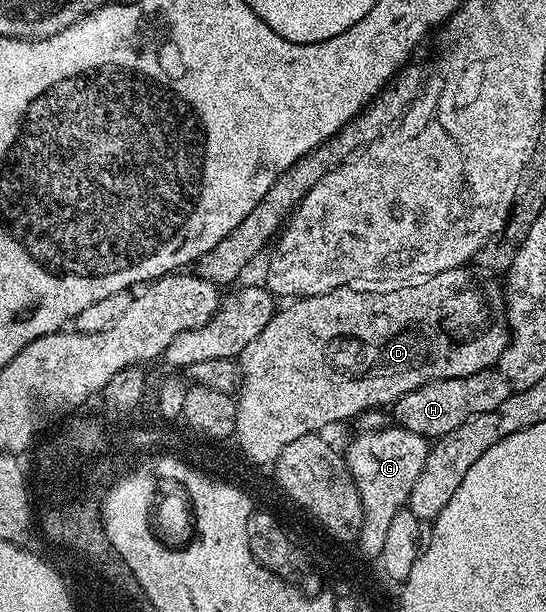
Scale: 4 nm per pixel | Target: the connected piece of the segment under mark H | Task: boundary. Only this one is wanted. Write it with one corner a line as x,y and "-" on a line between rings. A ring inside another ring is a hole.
497,370
468,374
464,378
444,378
436,382
428,382
401,396
392,406
392,416
394,412
395,418
398,419
395,420
397,427
412,430
412,434
420,434
427,438
441,438
456,430
456,426
464,426
468,418
476,418
476,414
488,414
488,410
496,410
496,406
500,406
500,402
504,402
504,398
508,398
511,391
510,383

